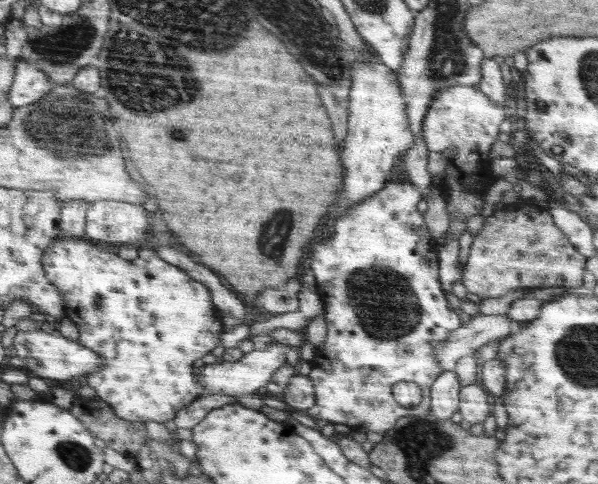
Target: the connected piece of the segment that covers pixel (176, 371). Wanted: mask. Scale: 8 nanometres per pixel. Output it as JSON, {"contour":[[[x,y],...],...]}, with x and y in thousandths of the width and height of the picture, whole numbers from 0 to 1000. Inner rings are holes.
{"contour":[[[109,488],[107,494],[100,494],[99,500],[92,500],[90,506],[82,508],[82,512],[75,517],[74,543],[77,568],[84,574],[85,589],[95,593],[99,605],[107,612],[110,624],[110,655],[130,678],[132,700],[129,705],[137,709],[139,715],[151,717],[151,721],[166,731],[166,738],[172,744],[169,764],[159,764],[156,773],[145,773],[144,785],[145,793],[159,806],[161,818],[186,837],[192,857],[214,870],[236,870],[239,874],[244,870],[283,872],[293,864],[293,855],[296,855],[299,847],[331,822],[336,798],[333,798],[329,785],[326,785],[326,760],[323,760],[323,750],[326,744],[333,744],[333,740],[353,727],[361,715],[366,715],[370,690],[375,686],[371,667],[373,653],[361,632],[356,630],[353,603],[349,603],[339,587],[326,583],[326,576],[319,574],[304,554],[276,541],[271,531],[263,527],[263,519],[258,514],[232,510],[231,531],[222,537],[212,537],[206,535],[204,529],[196,523],[194,512],[156,502],[132,490]]]}

